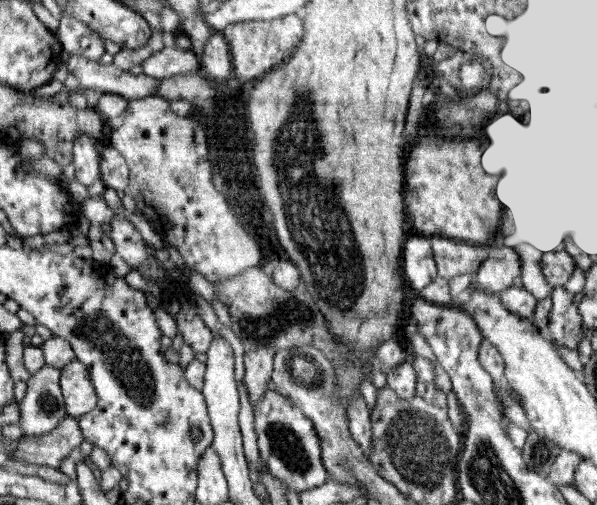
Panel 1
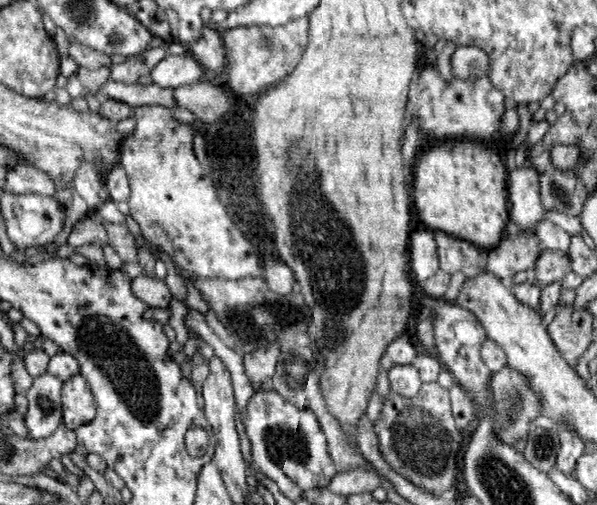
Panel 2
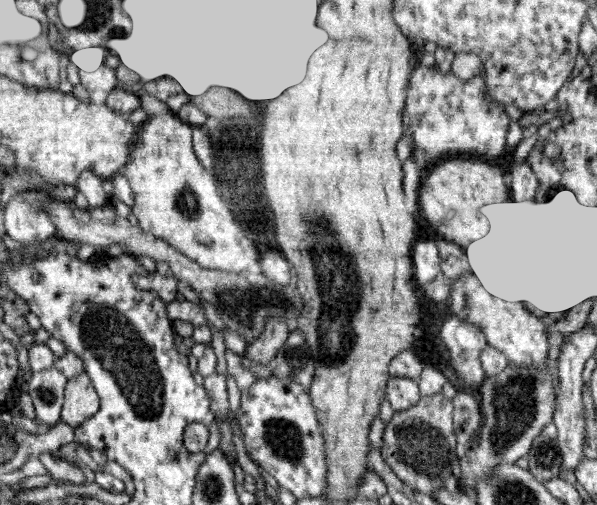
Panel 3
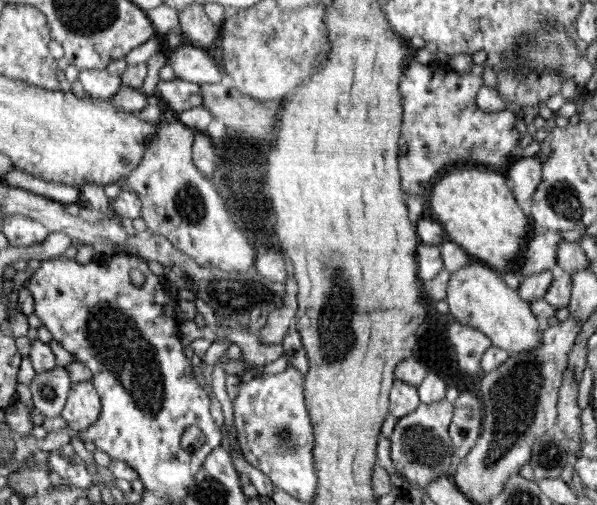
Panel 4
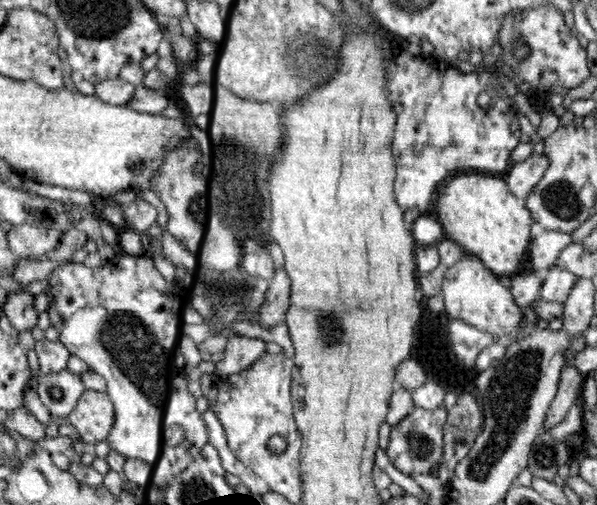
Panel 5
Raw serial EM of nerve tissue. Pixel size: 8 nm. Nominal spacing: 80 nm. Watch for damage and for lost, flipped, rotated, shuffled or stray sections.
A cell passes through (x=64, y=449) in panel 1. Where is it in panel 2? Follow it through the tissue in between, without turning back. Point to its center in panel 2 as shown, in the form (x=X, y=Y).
(x=12, y=456)

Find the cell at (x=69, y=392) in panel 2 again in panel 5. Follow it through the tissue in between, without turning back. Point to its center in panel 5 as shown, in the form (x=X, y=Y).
(x=93, y=417)

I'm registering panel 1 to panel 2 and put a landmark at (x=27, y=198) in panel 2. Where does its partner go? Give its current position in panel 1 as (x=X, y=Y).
(x=28, y=191)

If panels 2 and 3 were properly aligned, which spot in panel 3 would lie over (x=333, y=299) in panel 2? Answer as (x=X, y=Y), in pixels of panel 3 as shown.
(x=332, y=306)

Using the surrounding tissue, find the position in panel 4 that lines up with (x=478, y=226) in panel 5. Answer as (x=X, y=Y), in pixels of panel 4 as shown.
(x=482, y=227)

